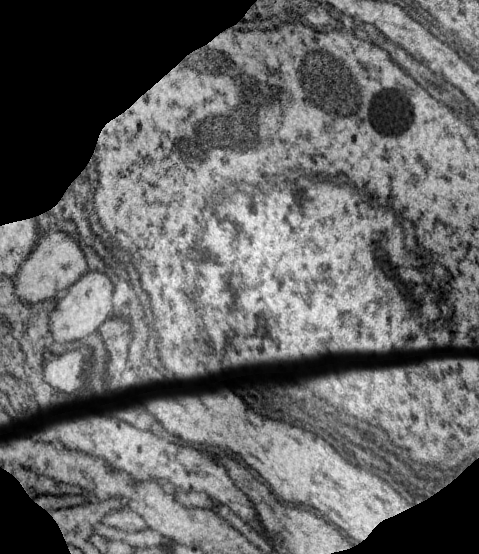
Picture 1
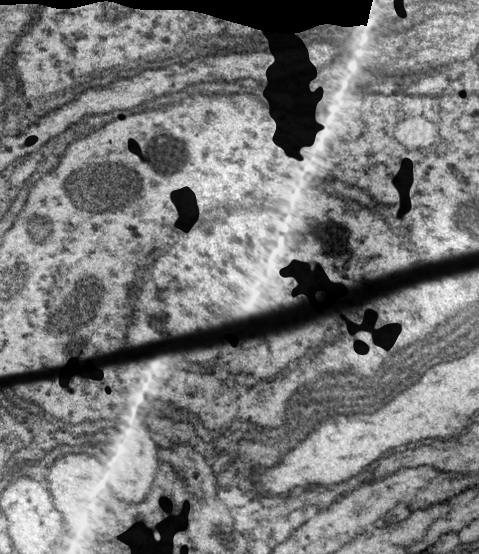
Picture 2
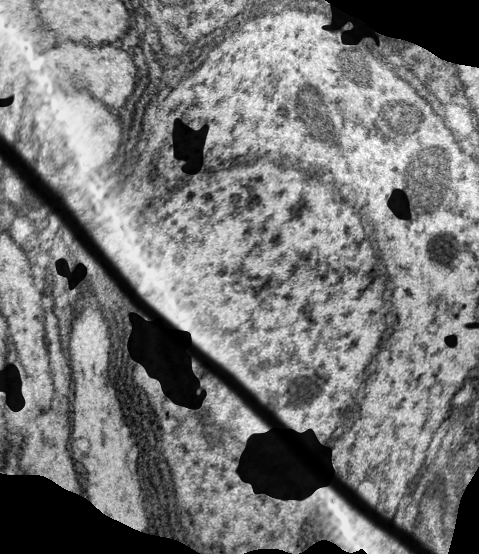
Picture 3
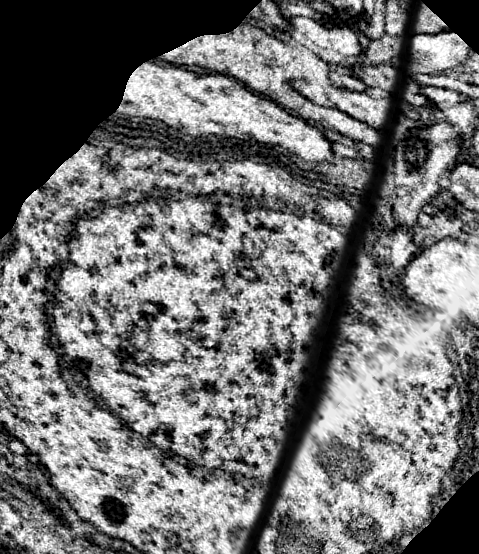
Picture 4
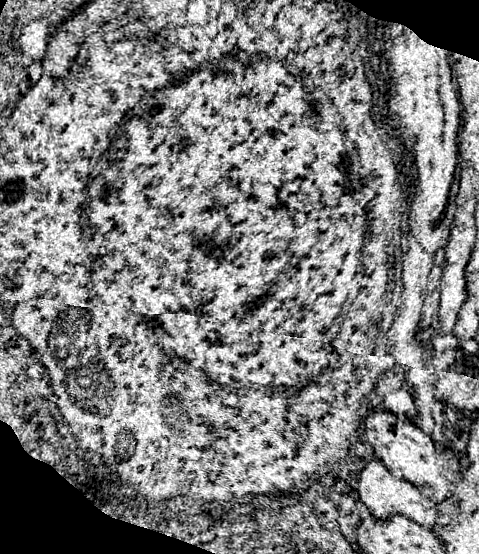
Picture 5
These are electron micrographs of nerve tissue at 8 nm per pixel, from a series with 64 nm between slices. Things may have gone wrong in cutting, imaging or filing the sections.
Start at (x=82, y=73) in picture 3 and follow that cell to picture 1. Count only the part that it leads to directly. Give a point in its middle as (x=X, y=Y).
(x=55, y=262)

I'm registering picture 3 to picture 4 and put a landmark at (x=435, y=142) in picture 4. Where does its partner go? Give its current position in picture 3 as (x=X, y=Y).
(x=11, y=184)

